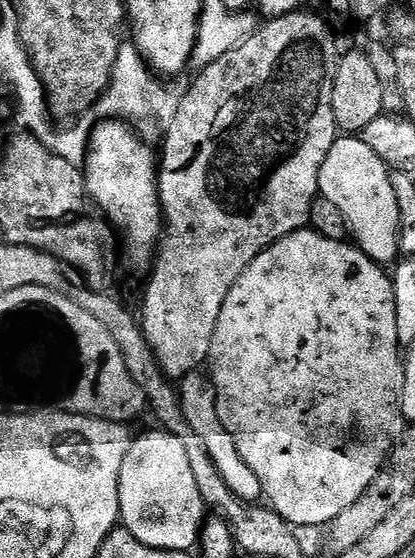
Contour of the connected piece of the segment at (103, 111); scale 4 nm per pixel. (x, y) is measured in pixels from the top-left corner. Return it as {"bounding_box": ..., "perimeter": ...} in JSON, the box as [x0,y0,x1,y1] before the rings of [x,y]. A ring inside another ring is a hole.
{"bounding_box":[93,42,180,142],"perimeter":[[[123,42],[119,45],[119,57],[111,70],[111,83],[94,101],[93,109],[95,108],[99,118],[114,118],[126,122],[144,140],[155,142],[164,135],[165,126],[171,123],[179,105],[180,89],[175,89],[171,84],[174,83],[164,82],[153,75],[135,49],[134,43]]]}

